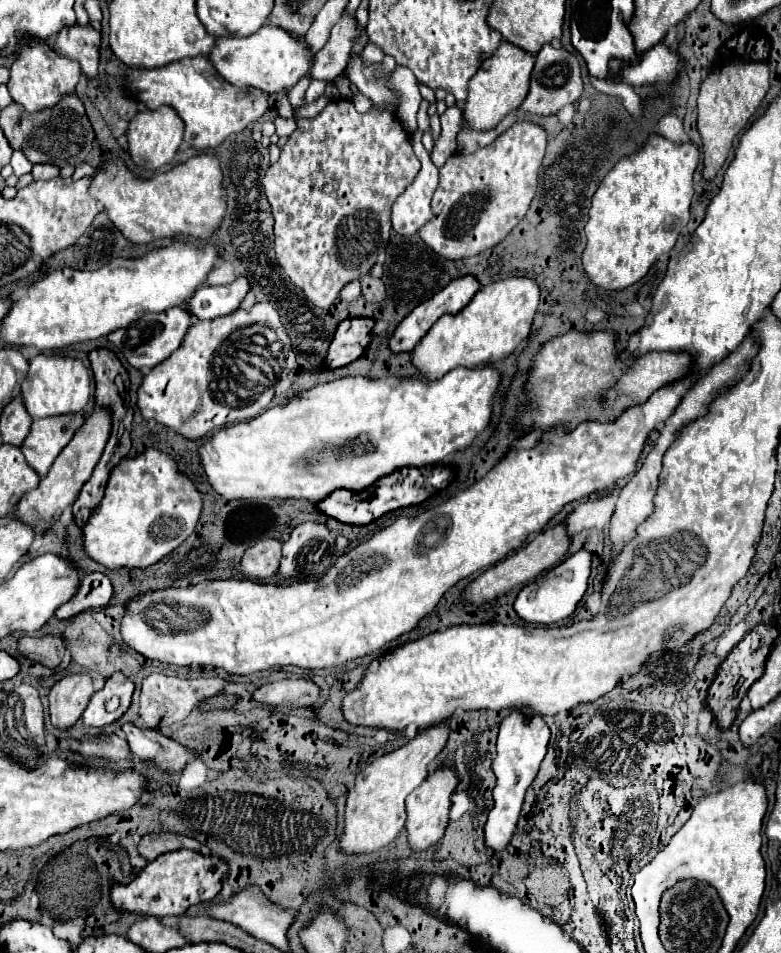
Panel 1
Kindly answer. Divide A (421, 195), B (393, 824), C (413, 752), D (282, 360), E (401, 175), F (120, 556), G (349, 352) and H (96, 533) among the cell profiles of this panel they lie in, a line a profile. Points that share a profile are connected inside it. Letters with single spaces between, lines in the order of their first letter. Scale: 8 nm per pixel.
A
B C
D
E
F H
G

